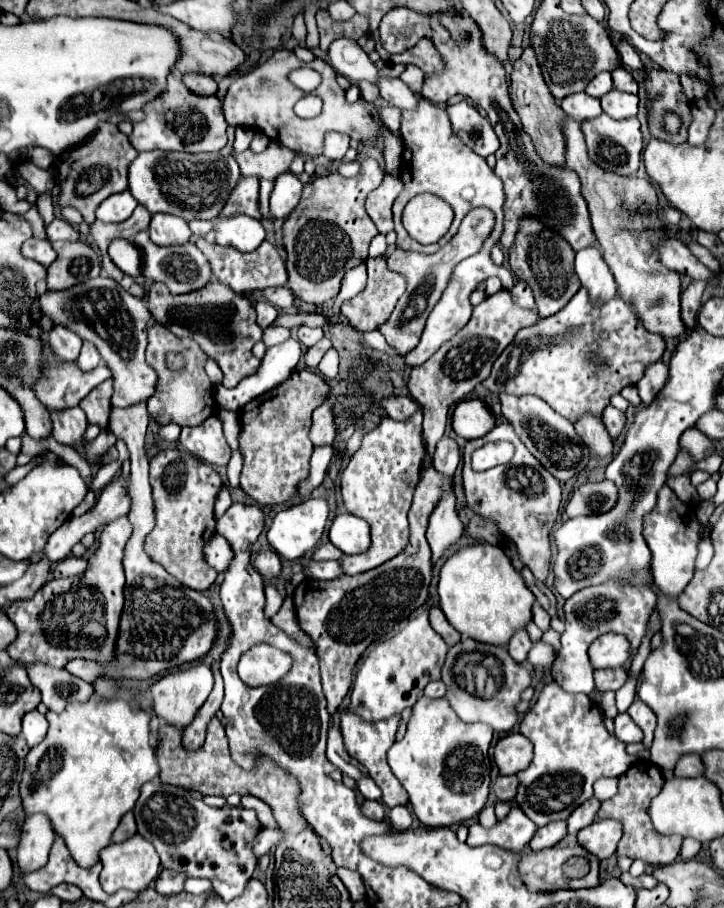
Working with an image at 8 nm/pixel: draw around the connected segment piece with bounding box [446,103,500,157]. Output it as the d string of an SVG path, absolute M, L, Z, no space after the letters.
M456 103L450 105L446 111L452 129L456 131L456 135L464 145L468 145L480 157L488 157L496 153L500 143L488 117L482 117L470 103Z

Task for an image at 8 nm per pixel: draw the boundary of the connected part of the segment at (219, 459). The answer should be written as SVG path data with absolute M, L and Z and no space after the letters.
M214 415L196 427L184 427L178 441L194 457L212 466L226 466L230 460L232 452L222 433L222 423Z

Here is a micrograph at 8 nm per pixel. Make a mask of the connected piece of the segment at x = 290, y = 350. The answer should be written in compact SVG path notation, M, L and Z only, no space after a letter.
M288 339L280 345L268 347L258 371L246 379L242 379L234 389L226 389L222 385L216 387L214 399L218 407L240 411L250 399L268 393L272 387L284 383L300 361L302 349L296 339Z

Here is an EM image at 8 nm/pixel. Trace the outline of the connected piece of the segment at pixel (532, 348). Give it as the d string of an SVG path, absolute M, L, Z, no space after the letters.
M584 287L568 301L564 309L560 309L556 315L550 315L546 319L538 319L532 327L520 329L516 339L504 349L500 359L496 359L494 369L490 377L484 381L486 389L492 393L516 393L516 395L536 395L544 399L548 405L552 405L560 415L570 419L572 423L586 411L594 415L602 415L604 407L610 403L610 397L614 393L620 393L626 385L634 385L640 381L640 375L644 375L644 369L662 359L662 353L666 349L664 337L648 333L644 323L640 323L636 309L616 293L612 301L604 303L602 307L592 305L588 299L588 291Z

